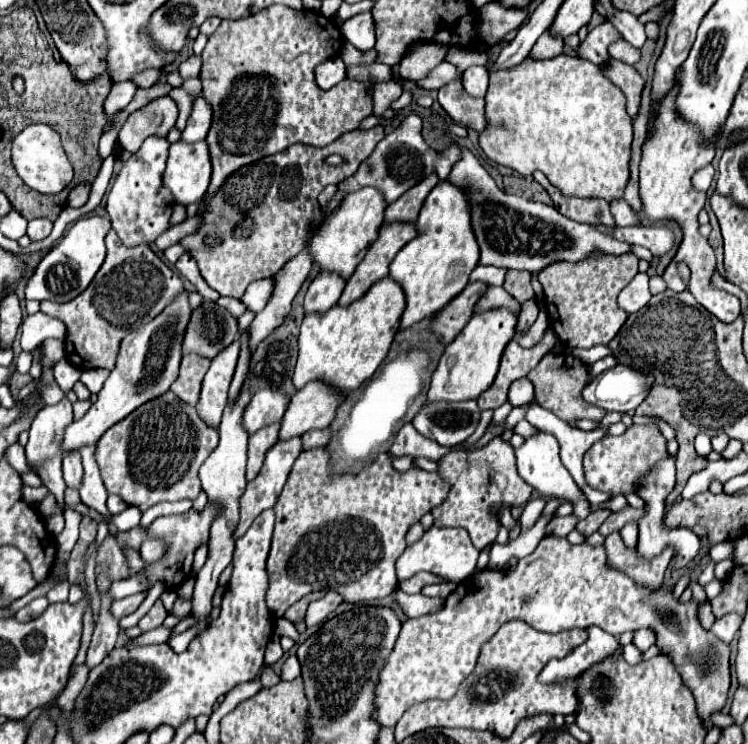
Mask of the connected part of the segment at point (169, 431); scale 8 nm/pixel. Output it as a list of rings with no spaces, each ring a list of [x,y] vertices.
[[[167,391],[165,395],[143,403],[139,409],[135,409],[135,413],[129,413],[123,421],[119,421],[119,425],[107,429],[107,433],[103,433],[103,437],[97,441],[95,461],[101,469],[107,493],[115,493],[123,497],[127,505],[137,505],[141,511],[145,511],[159,501],[195,499],[201,489],[197,471],[209,457],[209,453],[215,449],[217,441],[219,441],[217,429],[207,427],[199,419],[195,407],[185,405],[171,391]]]

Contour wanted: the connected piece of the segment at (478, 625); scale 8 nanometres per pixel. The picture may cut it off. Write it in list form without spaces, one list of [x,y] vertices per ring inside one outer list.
[[[547,535],[541,539],[541,545],[527,557],[523,557],[515,571],[505,575],[503,571],[479,571],[471,577],[463,579],[457,589],[445,599],[445,605],[441,611],[423,615],[419,619],[405,619],[401,635],[397,639],[397,645],[391,653],[391,657],[385,663],[385,669],[381,671],[377,689],[375,689],[375,705],[377,705],[377,721],[383,727],[395,726],[399,717],[415,703],[445,697],[451,699],[459,685],[473,673],[477,665],[477,657],[481,653],[481,647],[497,633],[497,629],[511,619],[525,619],[531,627],[547,633],[559,633],[575,627],[589,627],[597,625],[605,629],[611,635],[621,635],[625,631],[637,631],[641,627],[649,627],[657,633],[657,645],[663,649],[663,655],[669,655],[677,671],[681,673],[687,687],[695,693],[695,701],[699,707],[699,715],[709,721],[709,715],[715,709],[721,709],[727,699],[727,691],[731,685],[729,675],[729,645],[721,643],[717,637],[713,637],[709,631],[705,631],[699,625],[697,619],[697,605],[695,601],[689,603],[677,603],[677,599],[671,595],[671,589],[659,587],[657,591],[649,593],[643,587],[635,585],[625,573],[607,567],[605,549],[591,547],[591,545],[571,545],[567,539]]]

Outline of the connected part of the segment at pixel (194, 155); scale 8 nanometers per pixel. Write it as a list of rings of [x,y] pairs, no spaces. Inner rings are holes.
[[[177,141],[169,147],[163,185],[171,191],[175,203],[179,205],[199,203],[207,193],[209,177],[211,161],[205,141],[191,145]]]

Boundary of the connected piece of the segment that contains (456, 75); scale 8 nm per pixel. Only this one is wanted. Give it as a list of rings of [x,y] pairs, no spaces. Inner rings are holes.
[[[443,61],[443,63],[439,63],[425,79],[421,79],[419,85],[425,87],[425,89],[439,89],[439,87],[443,87],[443,85],[455,81],[455,79],[461,79],[461,77],[463,77],[463,75],[455,69],[455,65]]]

